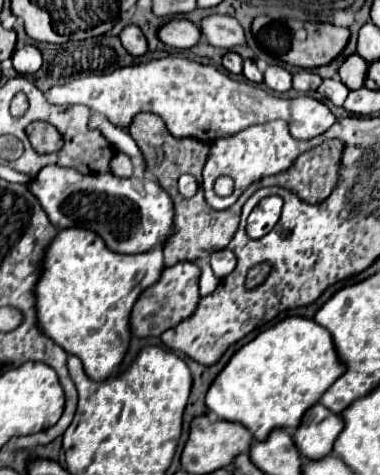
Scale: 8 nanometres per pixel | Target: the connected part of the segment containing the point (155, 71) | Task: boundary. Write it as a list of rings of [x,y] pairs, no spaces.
[[[160,58],[148,64],[126,66],[110,74],[82,76],[70,84],[50,88],[46,92],[50,104],[82,104],[104,114],[112,124],[128,126],[138,112],[154,112],[160,116],[168,132],[176,138],[196,138],[212,144],[216,138],[232,136],[248,126],[284,118],[290,124],[290,134],[300,140],[310,140],[324,134],[334,122],[334,114],[318,100],[300,96],[284,100],[279,93],[250,82],[238,82],[218,72],[214,66],[204,66],[186,58]]]

